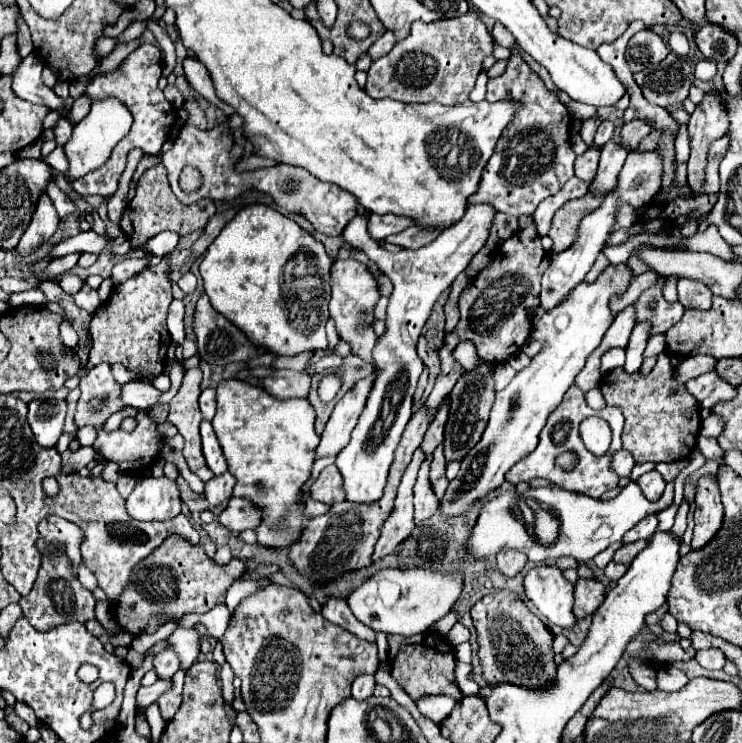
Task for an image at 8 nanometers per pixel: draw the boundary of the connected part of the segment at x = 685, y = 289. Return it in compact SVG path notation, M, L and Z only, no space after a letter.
M679 279L677 283L679 289L679 303L685 309L709 309L713 293L711 289L695 279Z

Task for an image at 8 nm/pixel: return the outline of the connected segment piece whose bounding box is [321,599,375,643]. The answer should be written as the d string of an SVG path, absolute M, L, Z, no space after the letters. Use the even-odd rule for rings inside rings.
M329 599L325 605L323 605L323 617L339 627L343 627L345 631L353 633L353 635L359 635L359 639L365 639L365 641L371 641L375 643L375 631L365 627L361 621L355 619L355 615L351 613L349 605L343 601L343 599Z

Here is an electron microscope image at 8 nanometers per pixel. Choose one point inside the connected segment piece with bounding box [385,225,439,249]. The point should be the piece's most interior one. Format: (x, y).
(411, 238)

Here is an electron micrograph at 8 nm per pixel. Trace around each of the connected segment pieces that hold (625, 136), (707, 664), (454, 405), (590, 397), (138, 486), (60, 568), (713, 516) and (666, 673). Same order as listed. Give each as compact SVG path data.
M629 121L629 123L625 123L623 129L621 129L621 143L623 143L623 147L629 149L629 151L635 149L639 145L639 141L645 135L649 135L649 131L651 131L651 127L645 125L645 123L641 123L641 121Z
M719 649L697 651L695 659L703 669L723 669L723 665L725 665L725 655Z
M483 363L475 371L465 371L451 391L449 419L447 419L447 425L445 425L445 441L443 441L447 461L465 459L465 455L479 443L479 439L481 439L481 435L487 427L489 411L491 411L493 399L495 399L493 371L491 371L493 367L495 367L493 363Z
M599 387L589 389L589 391L585 393L585 399L587 399L587 403L589 403L593 409L603 409L603 407L606 406L606 401L603 399L603 395L601 395L601 389L599 389Z
M139 477L127 497L127 513L137 521L169 521L181 511L179 489L167 477Z
M47 551L41 553L41 571L37 573L37 579L33 583L33 591L29 595L21 597L21 601L19 601L25 619L37 631L49 631L51 627L57 627L57 625L63 625L69 621L85 623L89 619L95 619L93 593L87 591L77 579L69 579L69 577L75 577L75 575L71 571L71 563L65 553L57 555L57 559L53 559L53 555L49 555Z
M703 477L695 495L695 529L691 549L701 549L723 523L723 503L719 495L717 477Z
M663 667L657 671L657 687L663 691L677 691L689 683L689 677L677 667Z

